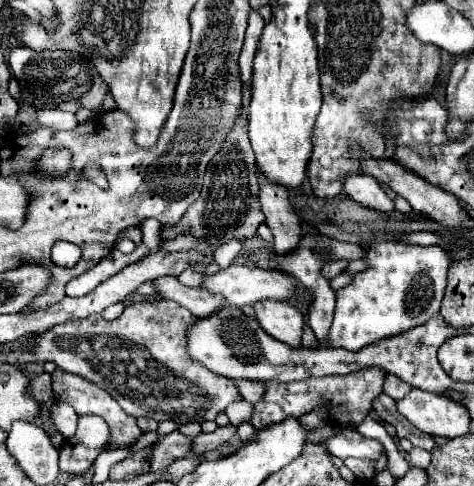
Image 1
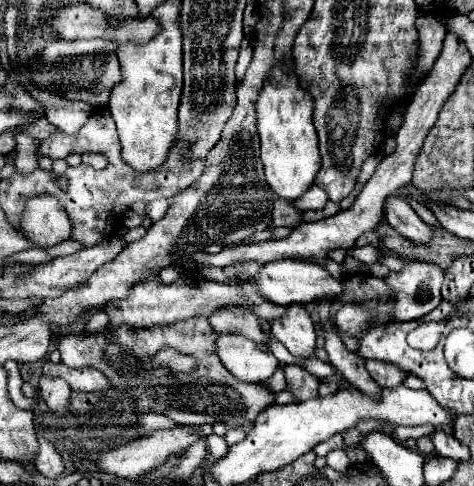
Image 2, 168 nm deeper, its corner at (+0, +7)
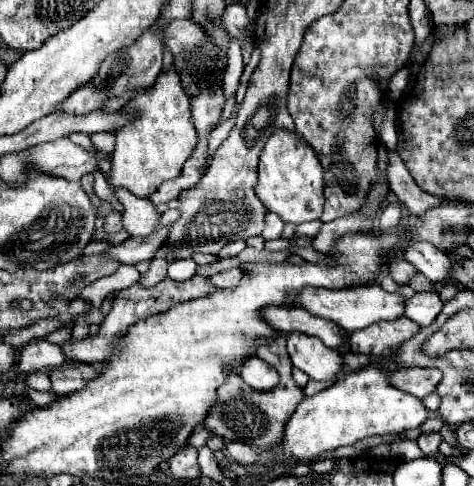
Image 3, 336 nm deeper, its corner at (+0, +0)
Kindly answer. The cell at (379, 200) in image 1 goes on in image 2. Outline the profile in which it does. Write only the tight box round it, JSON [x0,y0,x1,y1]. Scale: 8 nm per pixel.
[384,196,430,242]

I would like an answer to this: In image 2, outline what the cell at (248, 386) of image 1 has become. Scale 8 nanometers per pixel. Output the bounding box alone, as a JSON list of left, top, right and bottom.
[262,368,284,392]

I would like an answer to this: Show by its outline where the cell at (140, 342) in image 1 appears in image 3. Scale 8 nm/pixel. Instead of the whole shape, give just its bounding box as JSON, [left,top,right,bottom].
[204,337,304,449]

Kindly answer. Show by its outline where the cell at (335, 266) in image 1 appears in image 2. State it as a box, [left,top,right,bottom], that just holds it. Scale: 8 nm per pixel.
[348,244,380,264]

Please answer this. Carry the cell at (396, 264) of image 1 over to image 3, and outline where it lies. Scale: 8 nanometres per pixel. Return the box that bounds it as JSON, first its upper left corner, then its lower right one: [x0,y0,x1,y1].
[406,293,442,327]

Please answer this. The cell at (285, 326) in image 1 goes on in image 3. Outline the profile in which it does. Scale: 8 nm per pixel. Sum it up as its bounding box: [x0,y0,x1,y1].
[288,333,344,381]

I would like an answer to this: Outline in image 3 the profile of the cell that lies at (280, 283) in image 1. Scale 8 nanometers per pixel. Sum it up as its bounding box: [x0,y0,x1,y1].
[298,283,406,331]

